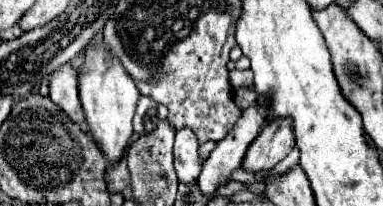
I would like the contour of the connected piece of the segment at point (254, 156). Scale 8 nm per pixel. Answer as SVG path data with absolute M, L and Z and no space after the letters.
M273 117L273 121L267 123L261 129L259 137L251 143L241 167L247 173L267 171L275 167L293 147L295 147L295 133L291 129L291 119Z

